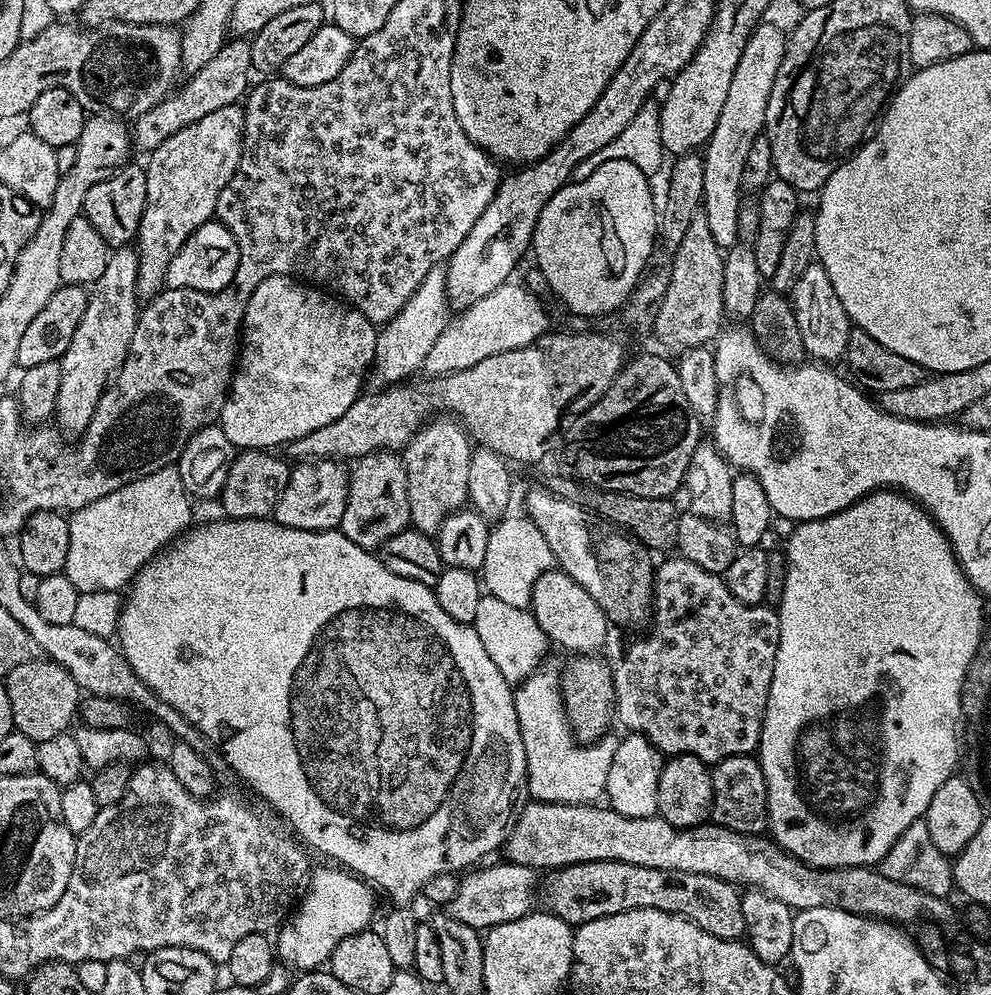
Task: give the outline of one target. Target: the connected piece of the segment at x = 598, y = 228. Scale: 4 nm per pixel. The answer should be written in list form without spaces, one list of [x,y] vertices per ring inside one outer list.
[[[611,160],[602,162],[590,178],[565,184],[542,206],[530,252],[536,255],[536,264],[549,290],[570,311],[580,316],[604,316],[615,308],[623,309],[635,292],[649,267],[652,247],[658,244],[658,200],[652,197],[648,184],[651,184],[650,177],[642,174],[634,162]]]

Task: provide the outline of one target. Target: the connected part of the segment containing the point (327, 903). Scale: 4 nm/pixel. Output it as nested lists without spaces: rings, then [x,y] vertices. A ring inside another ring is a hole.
[[[340,866],[328,867],[332,868],[320,868],[317,872],[315,869],[307,877],[304,897],[302,892],[294,911],[279,925],[280,937],[275,937],[274,947],[289,969],[316,970],[327,965],[334,946],[338,946],[342,938],[365,931],[376,912],[373,889],[361,877]]]

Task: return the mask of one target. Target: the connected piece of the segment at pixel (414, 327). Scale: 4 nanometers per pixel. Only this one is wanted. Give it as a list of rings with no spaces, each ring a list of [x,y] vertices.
[[[437,266],[429,270],[426,278],[422,278],[422,286],[414,290],[414,294],[406,302],[406,306],[402,306],[399,314],[377,331],[376,353],[373,354],[366,377],[367,387],[372,390],[390,388],[415,377],[415,372],[419,373],[423,369],[426,354],[430,354],[434,342],[438,342],[438,334],[442,334],[449,319],[450,305],[446,294],[444,268]]]

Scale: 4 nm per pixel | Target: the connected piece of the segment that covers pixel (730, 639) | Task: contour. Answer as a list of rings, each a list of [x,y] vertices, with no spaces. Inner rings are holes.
[[[683,558],[676,560],[659,561],[655,569],[656,583],[654,585],[654,603],[650,613],[650,625],[652,633],[649,636],[640,636],[624,652],[624,657],[614,664],[614,679],[618,693],[618,724],[628,728],[629,733],[648,737],[655,744],[659,752],[665,757],[673,756],[697,756],[705,764],[711,766],[720,760],[731,756],[747,756],[755,753],[760,746],[762,738],[762,722],[766,714],[766,702],[770,694],[770,682],[774,678],[774,662],[778,654],[778,642],[780,641],[780,613],[775,607],[762,604],[747,604],[738,602],[734,594],[726,586],[723,575],[702,570],[694,562]]]

